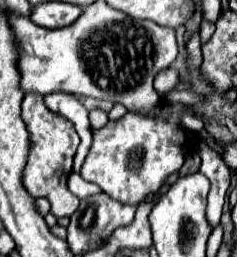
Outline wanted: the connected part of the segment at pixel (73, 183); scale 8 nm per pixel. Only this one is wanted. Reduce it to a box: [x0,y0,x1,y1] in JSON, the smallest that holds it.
[67,173,101,199]

